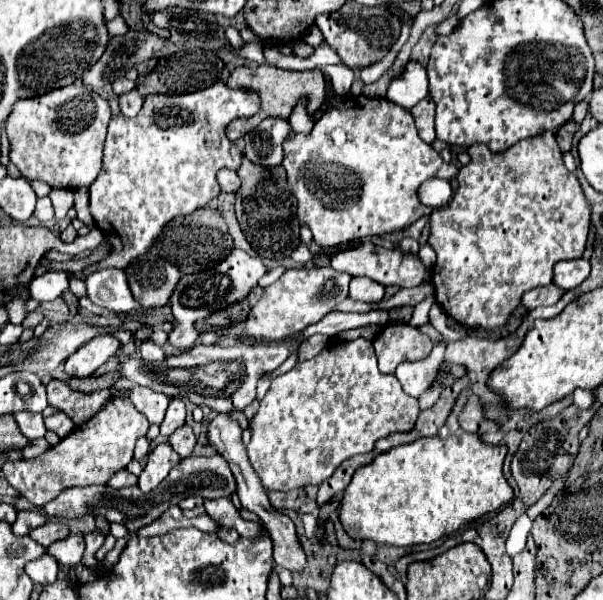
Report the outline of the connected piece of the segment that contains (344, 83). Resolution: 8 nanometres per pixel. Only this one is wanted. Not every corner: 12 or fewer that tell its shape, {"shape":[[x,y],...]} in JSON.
{"shape":[[346,65],[320,67],[334,95],[350,97],[354,71]]}

